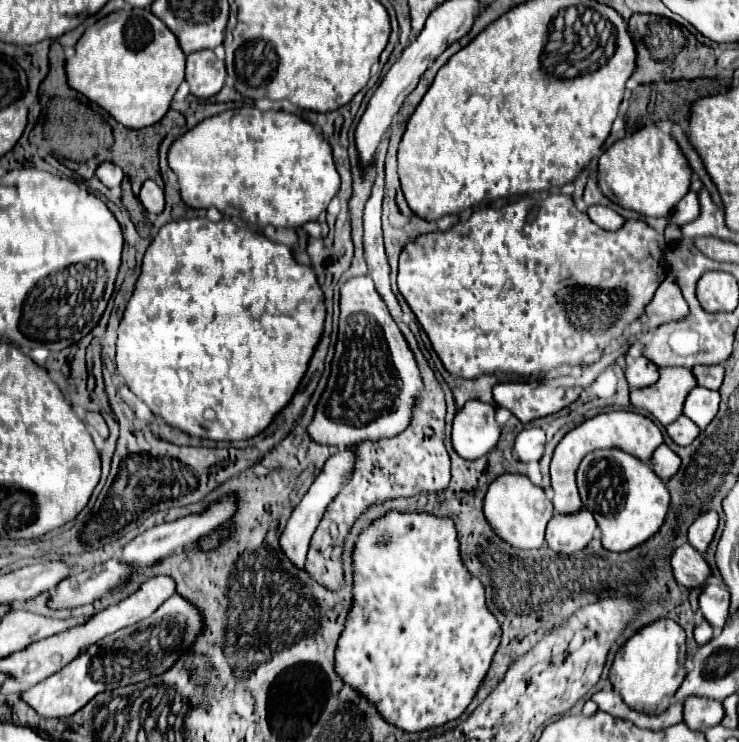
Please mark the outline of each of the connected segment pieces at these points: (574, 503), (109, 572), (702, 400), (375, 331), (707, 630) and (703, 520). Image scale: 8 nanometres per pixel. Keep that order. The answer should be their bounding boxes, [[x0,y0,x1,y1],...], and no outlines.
[[551,411,663,515],[47,557,129,611],[683,387,721,429],[307,275,421,449],[694,621,713,645],[689,511,719,555]]

